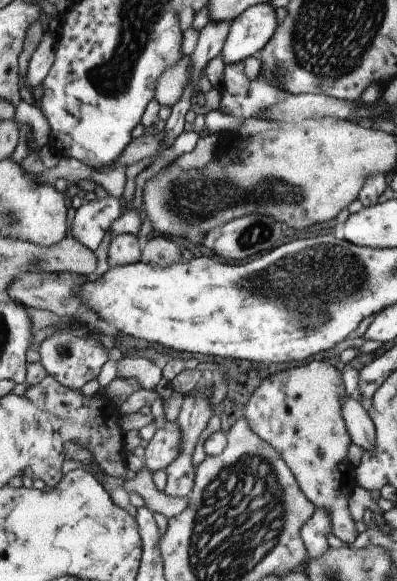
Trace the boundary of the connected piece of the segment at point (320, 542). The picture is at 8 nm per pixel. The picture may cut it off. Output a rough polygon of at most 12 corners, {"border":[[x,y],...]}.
{"border":[[315,509],[301,527],[309,559],[329,551],[331,513]]}

